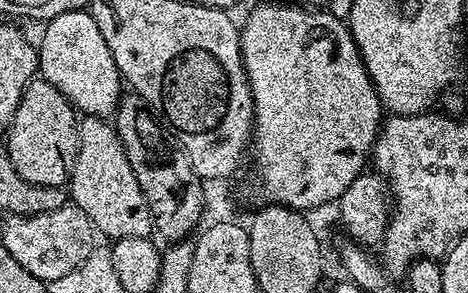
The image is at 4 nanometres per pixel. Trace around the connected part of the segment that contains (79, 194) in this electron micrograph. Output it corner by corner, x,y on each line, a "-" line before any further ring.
85,115
80,118
77,126
77,158
67,189
72,204
87,213
87,218
102,238
149,237
154,232
153,216
139,187
139,179
135,179
135,171
131,171
131,163
127,163
127,151
116,128
104,117

